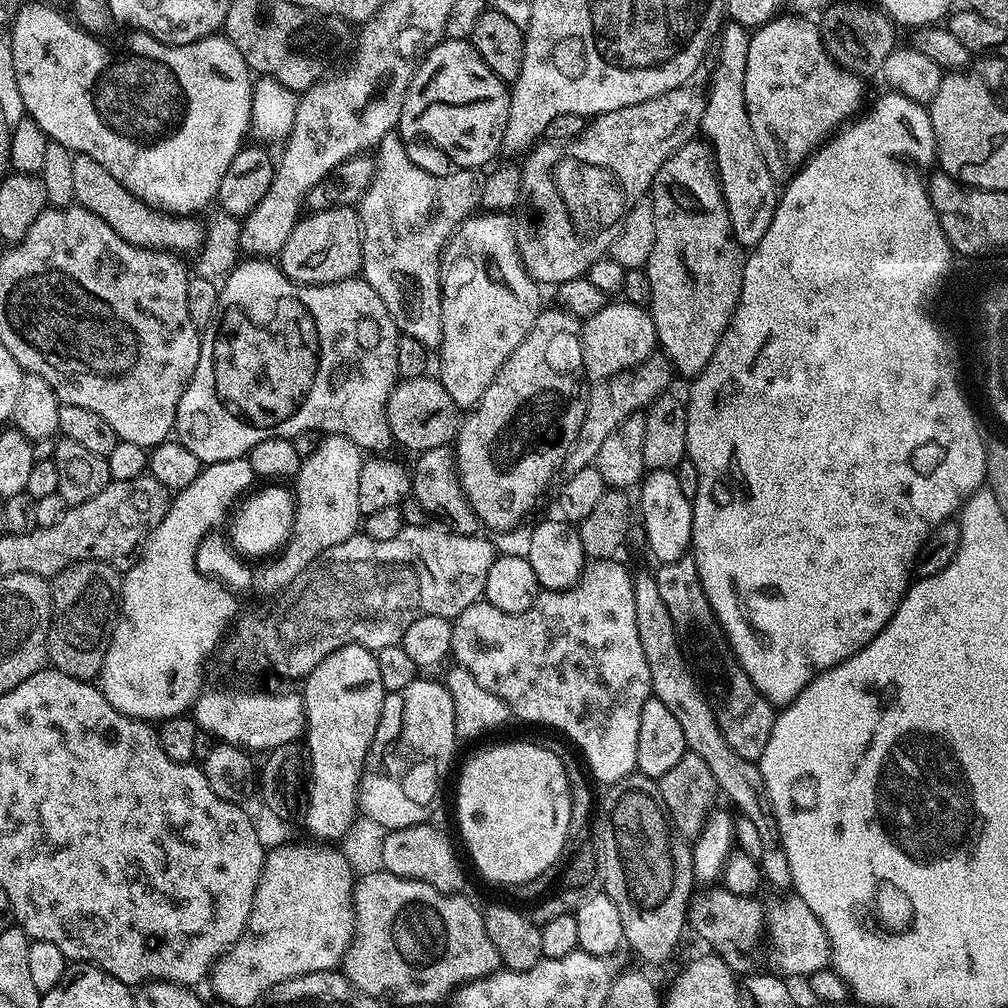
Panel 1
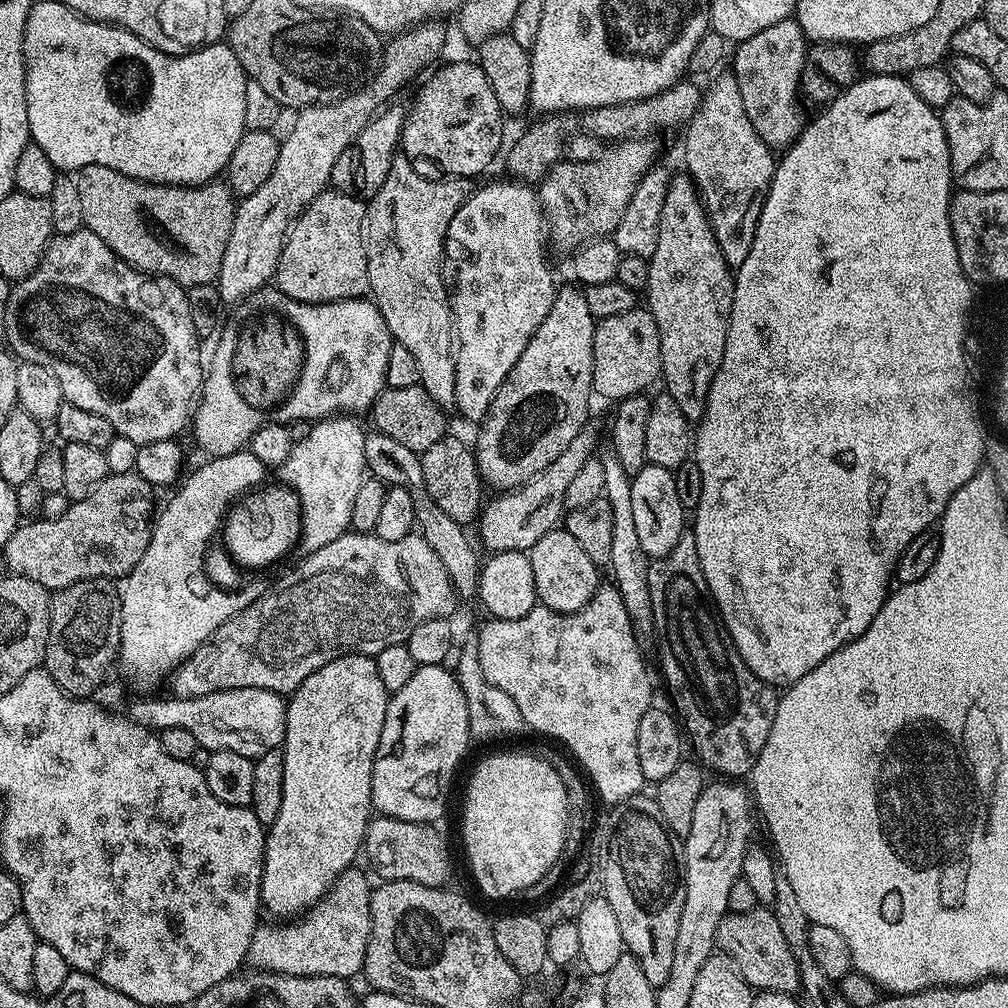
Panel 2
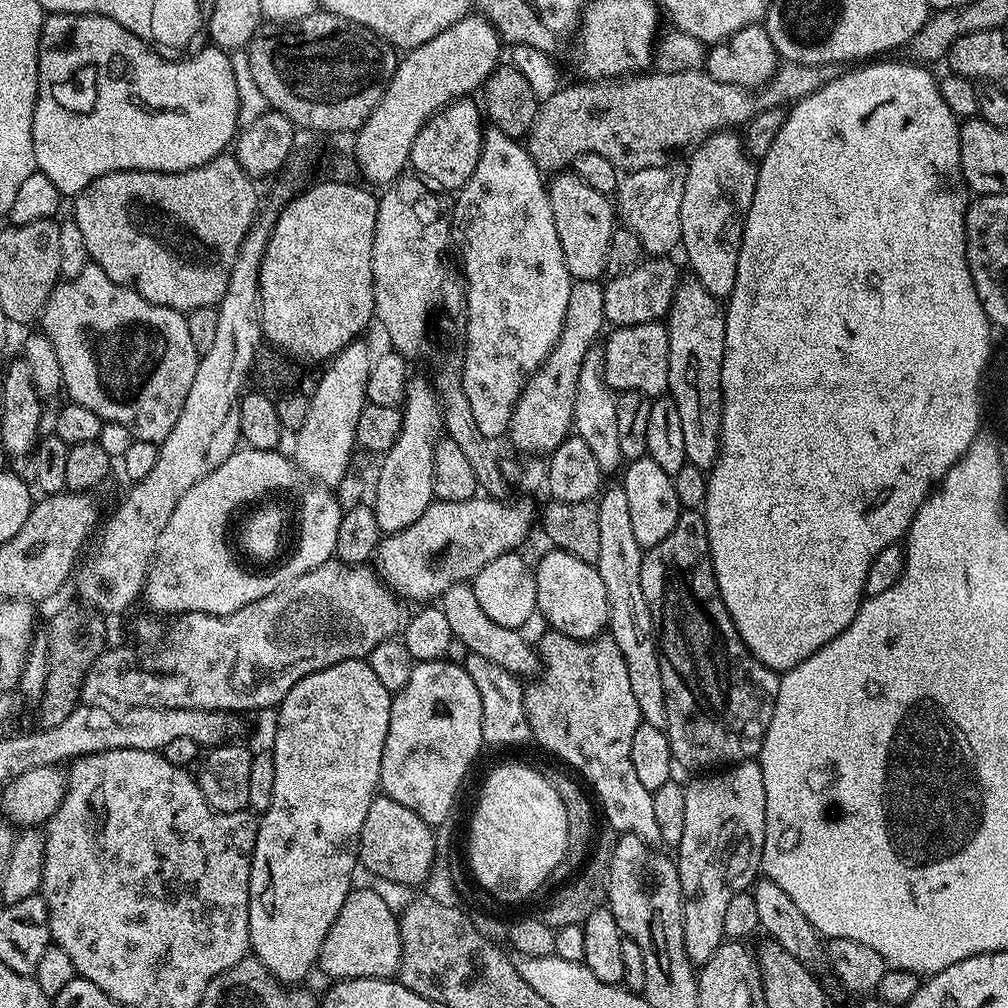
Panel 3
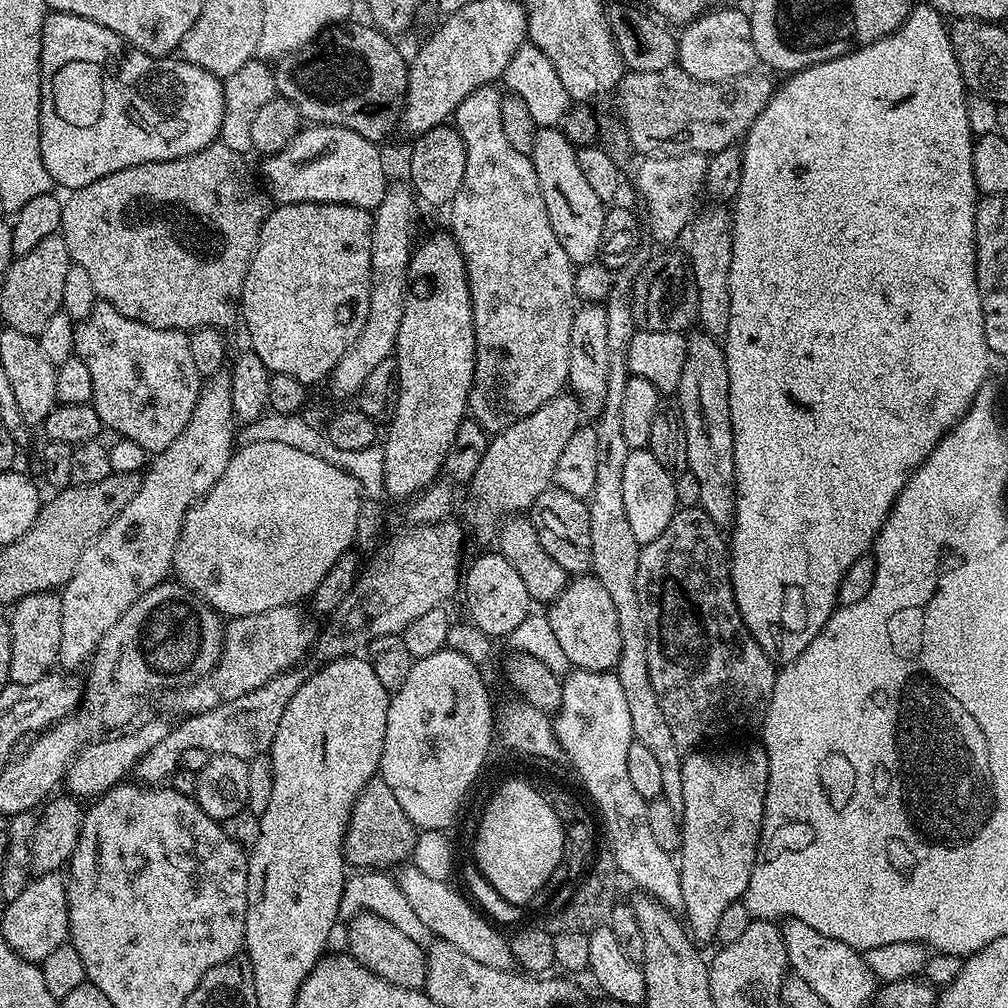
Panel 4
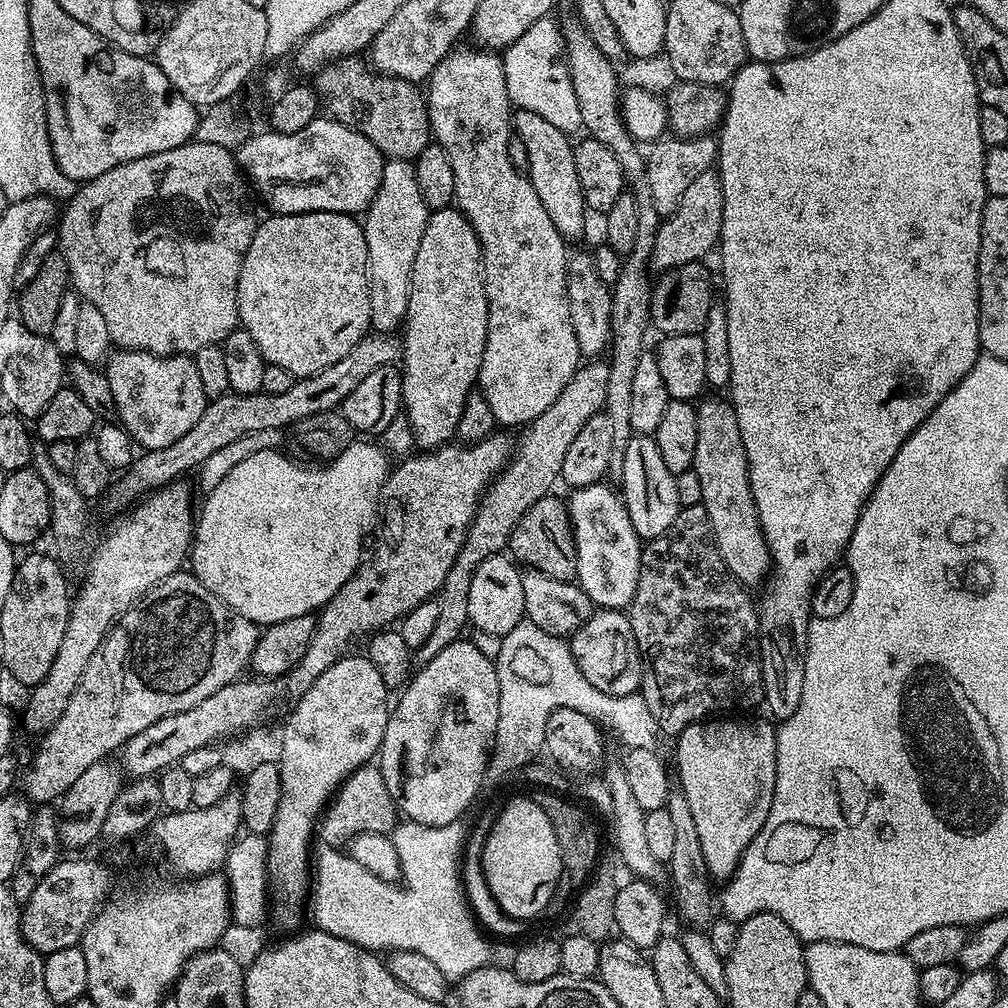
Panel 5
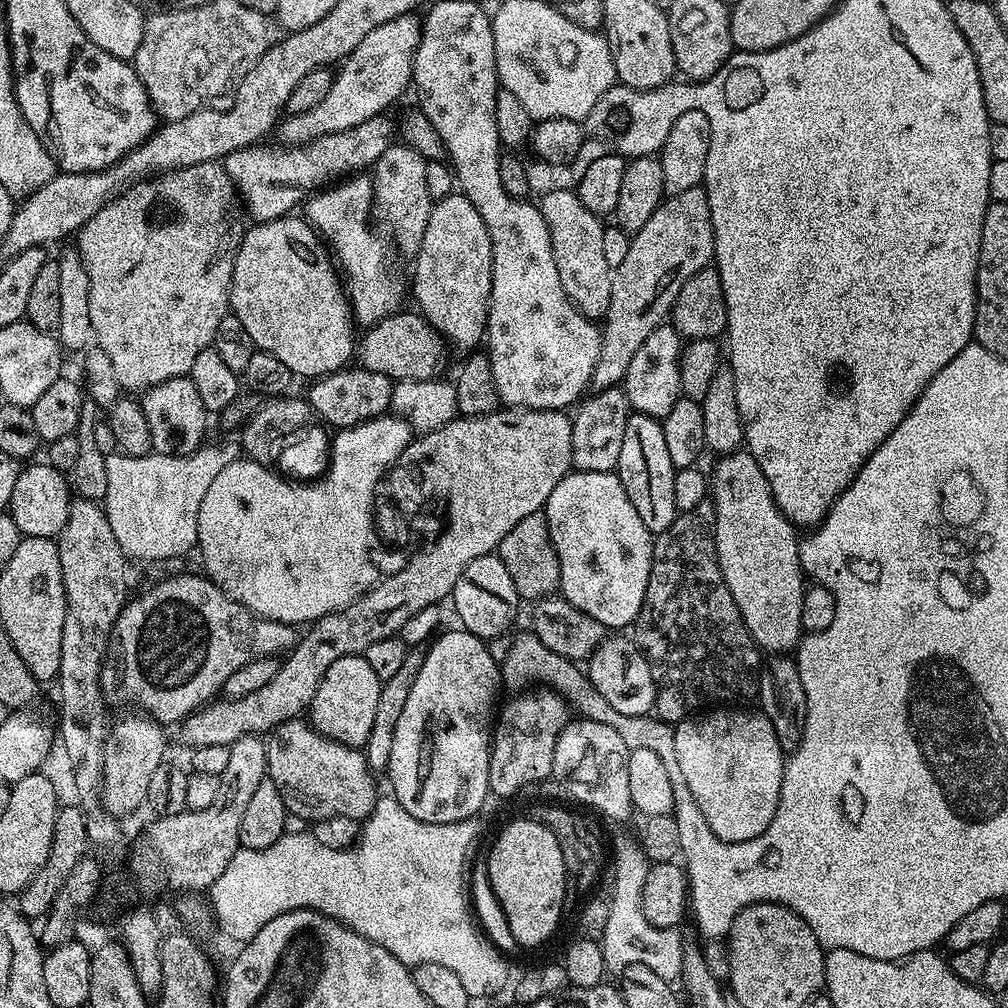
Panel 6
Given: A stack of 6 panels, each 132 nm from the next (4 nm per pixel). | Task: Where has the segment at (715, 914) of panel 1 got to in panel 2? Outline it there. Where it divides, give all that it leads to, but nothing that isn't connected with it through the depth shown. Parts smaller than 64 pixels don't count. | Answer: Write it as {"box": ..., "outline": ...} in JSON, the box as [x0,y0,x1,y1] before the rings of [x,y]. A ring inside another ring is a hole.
{"box":[716,906,800,994],"outline":[[[757,906],[754,910],[746,910],[746,914],[729,912],[716,931],[716,948],[753,990],[789,994],[800,992],[800,964],[794,954],[790,954],[790,942],[786,942],[771,907]]]}

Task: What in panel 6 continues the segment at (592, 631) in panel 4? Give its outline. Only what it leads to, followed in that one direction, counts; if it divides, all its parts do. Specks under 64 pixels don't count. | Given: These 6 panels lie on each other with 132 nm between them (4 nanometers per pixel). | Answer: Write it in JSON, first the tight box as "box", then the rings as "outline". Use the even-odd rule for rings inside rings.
{"box":[586,634,656,716],"outline":[[[624,634],[609,635],[588,657],[586,661],[586,675],[598,693],[602,694],[602,698],[606,698],[608,705],[614,710],[618,710],[618,714],[647,716],[656,707],[656,683],[650,674],[648,659],[640,653],[640,648],[636,645],[635,639],[628,637],[627,640]]]}

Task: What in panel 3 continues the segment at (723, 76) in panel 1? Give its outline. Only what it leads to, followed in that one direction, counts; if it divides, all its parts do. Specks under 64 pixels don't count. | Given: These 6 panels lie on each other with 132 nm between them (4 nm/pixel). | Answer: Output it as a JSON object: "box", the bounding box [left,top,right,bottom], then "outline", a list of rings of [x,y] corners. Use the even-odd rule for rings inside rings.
{"box":[680,130,758,298],"outline":[[[732,130],[714,132],[706,137],[697,148],[692,149],[687,160],[688,164],[686,163],[684,168],[684,197],[680,211],[682,252],[688,255],[689,266],[696,271],[693,273],[697,282],[706,286],[710,294],[718,298],[727,298],[732,295],[734,282],[738,278],[736,267],[738,266],[738,254],[742,250],[744,219],[748,217],[750,202],[754,198],[758,168],[748,153],[744,151],[741,137]]]}

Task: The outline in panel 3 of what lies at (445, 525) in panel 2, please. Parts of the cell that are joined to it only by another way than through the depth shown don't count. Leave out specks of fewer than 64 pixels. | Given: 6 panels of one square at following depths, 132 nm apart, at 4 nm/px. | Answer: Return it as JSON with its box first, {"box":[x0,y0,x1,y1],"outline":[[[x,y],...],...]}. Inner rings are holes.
{"box":[438,583,541,678],"outline":[[[461,583],[450,586],[445,593],[439,596],[438,606],[446,618],[452,631],[452,638],[458,639],[466,646],[469,654],[482,654],[482,658],[490,658],[490,662],[495,662],[502,666],[511,676],[525,678],[524,676],[535,677],[541,671],[539,651],[523,635],[523,631],[498,626],[498,622],[493,622],[478,603],[478,598],[474,598],[474,590],[471,583]]]}

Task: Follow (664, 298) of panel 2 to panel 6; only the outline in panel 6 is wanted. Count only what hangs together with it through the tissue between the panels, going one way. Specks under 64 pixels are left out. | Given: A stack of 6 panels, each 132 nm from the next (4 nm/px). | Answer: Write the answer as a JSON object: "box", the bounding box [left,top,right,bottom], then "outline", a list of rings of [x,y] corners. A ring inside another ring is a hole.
{"box":[710,450,806,654],"outline":[[[737,450],[719,457],[716,469],[710,472],[710,499],[713,508],[716,510],[716,523],[714,525],[714,547],[716,549],[716,561],[720,563],[720,573],[742,614],[742,622],[750,634],[752,641],[756,643],[757,648],[764,654],[788,654],[799,645],[802,639],[802,598],[806,587],[806,577],[803,568],[800,567],[800,540],[796,532],[797,525],[791,524],[789,520],[780,513],[780,508],[774,502],[770,482],[766,482],[766,474],[758,466],[756,459],[746,450]]]}

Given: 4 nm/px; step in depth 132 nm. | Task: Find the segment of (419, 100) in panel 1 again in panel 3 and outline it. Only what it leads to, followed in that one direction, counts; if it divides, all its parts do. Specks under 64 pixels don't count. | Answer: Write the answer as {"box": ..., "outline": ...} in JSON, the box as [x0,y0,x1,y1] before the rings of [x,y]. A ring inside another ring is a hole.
{"box":[411,98,486,189],"outline":[[[461,98],[447,104],[445,108],[441,108],[431,116],[426,126],[418,130],[418,138],[414,138],[411,167],[437,189],[463,188],[466,182],[470,182],[470,174],[474,174],[474,166],[478,166],[486,124],[482,119],[481,105],[477,101],[475,104],[474,101],[475,99],[472,98]]]}

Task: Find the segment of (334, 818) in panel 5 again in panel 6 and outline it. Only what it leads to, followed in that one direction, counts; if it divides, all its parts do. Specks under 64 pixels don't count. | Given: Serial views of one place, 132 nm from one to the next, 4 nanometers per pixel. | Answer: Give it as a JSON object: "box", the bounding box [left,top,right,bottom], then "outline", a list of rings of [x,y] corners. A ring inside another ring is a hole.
{"box":[266,719,378,822],"outline":[[[307,719],[287,720],[267,733],[266,758],[268,759],[267,779],[272,780],[274,786],[278,786],[278,794],[282,794],[282,802],[295,819],[297,816],[300,820],[315,822],[337,816],[363,822],[374,810],[378,799],[377,777],[368,768],[363,751],[326,738],[320,731],[313,728]]]}

